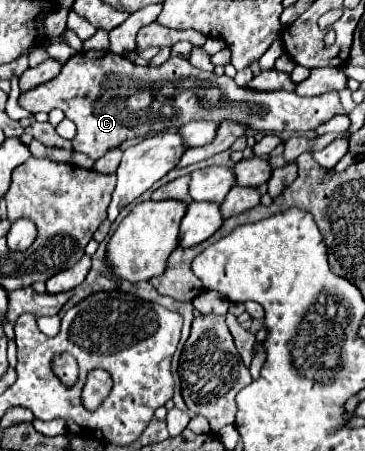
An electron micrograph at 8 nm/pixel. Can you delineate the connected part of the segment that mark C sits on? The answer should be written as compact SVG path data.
M81 51L73 55L61 69L61 73L47 81L45 85L39 85L37 89L29 93L19 95L19 105L27 109L29 113L49 113L51 109L61 109L67 119L71 119L77 125L77 133L73 137L73 149L89 155L91 159L99 159L105 155L109 147L119 147L123 141L133 137L145 137L151 133L161 133L169 129L177 129L187 125L189 121L213 121L221 125L223 121L233 121L239 125L245 125L247 129L257 131L311 131L313 125L319 125L321 121L331 119L331 115L345 113L337 91L327 91L317 97L305 97L299 99L293 91L257 91L239 87L231 77L227 75L215 75L207 71L199 71L183 57L169 57L161 67L139 67L133 65L127 57L115 55L111 51Z

